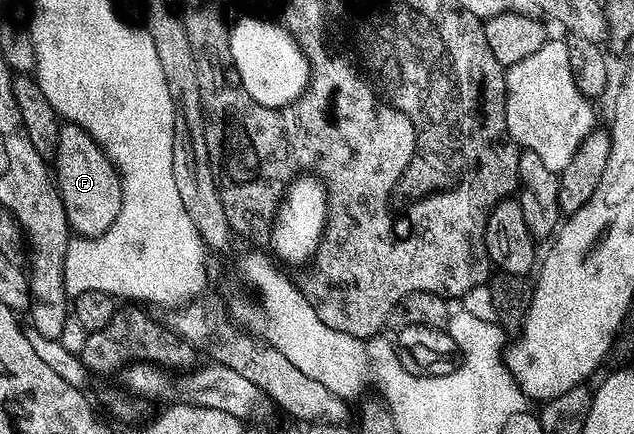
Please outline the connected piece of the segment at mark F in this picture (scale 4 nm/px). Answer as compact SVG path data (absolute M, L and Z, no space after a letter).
M69 122L62 124L53 158L53 178L56 187L59 188L61 201L65 205L68 228L76 236L84 239L97 239L100 235L104 235L109 229L109 225L113 225L113 221L117 221L117 213L121 213L123 201L123 181L119 177L118 169L111 162L111 158L103 152L102 147L92 135L85 133L85 129Z

